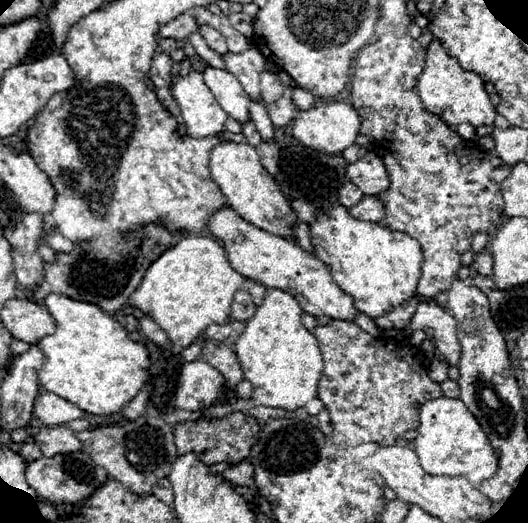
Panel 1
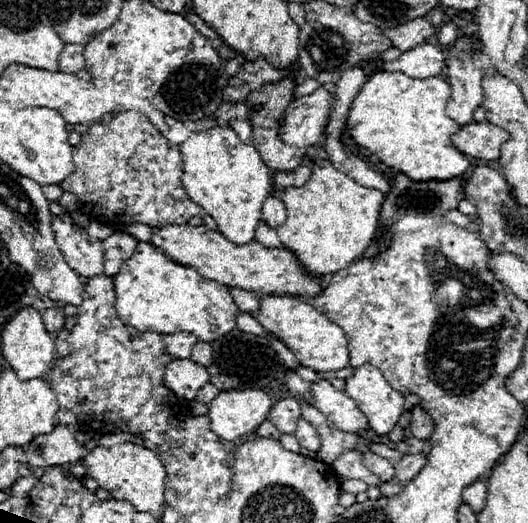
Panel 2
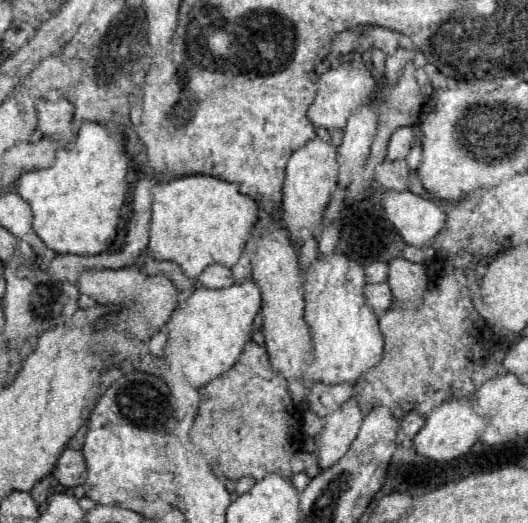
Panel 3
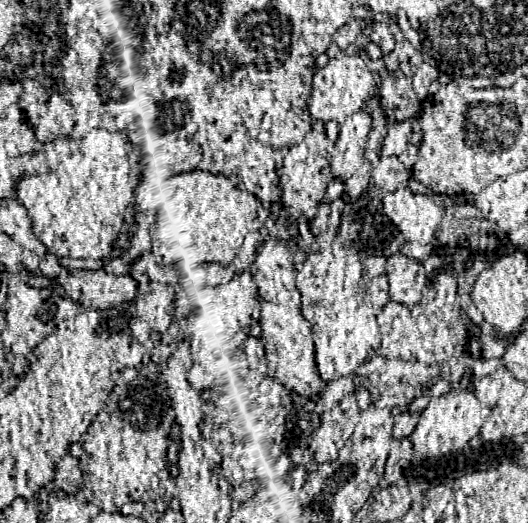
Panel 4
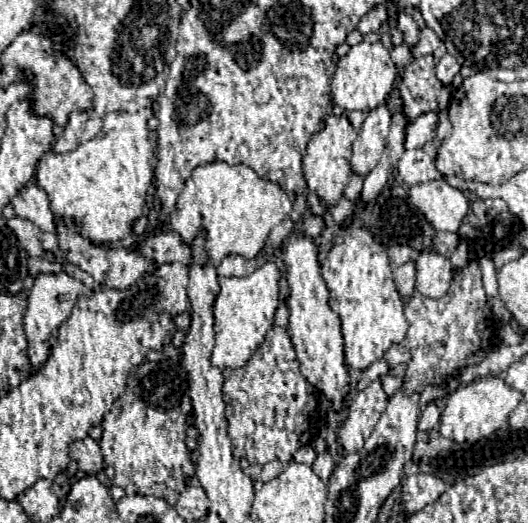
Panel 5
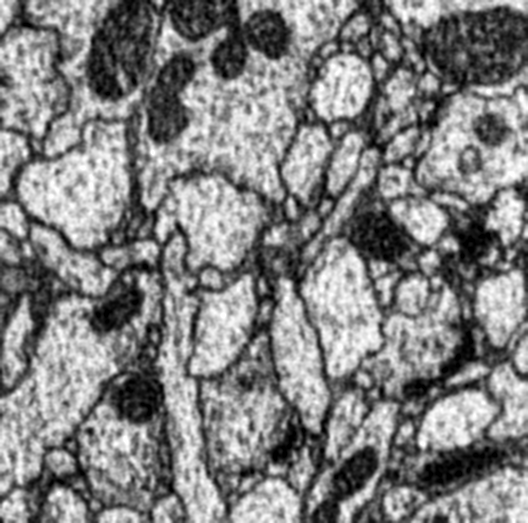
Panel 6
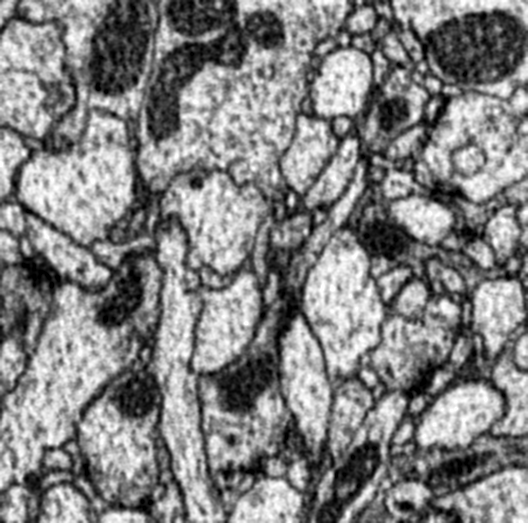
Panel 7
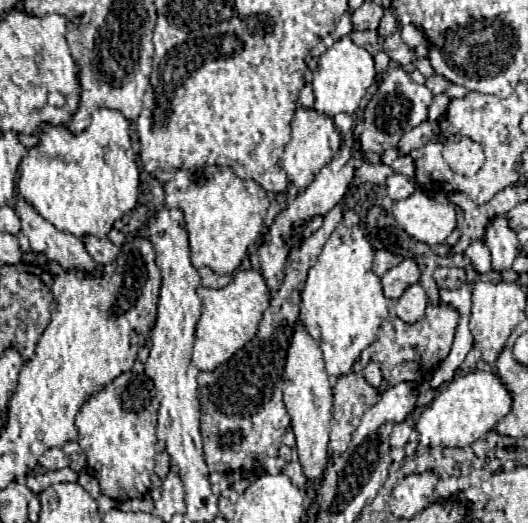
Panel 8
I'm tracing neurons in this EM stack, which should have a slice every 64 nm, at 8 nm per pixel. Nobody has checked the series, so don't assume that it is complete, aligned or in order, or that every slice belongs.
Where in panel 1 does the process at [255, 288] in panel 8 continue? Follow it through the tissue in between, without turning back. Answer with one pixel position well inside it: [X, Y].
[281, 358]

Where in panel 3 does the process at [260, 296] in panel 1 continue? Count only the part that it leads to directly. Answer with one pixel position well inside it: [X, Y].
[242, 271]

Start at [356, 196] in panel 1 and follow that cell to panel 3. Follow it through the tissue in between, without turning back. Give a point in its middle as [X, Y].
[376, 272]

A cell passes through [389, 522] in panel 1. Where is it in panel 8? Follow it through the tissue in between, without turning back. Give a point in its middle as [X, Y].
[172, 489]

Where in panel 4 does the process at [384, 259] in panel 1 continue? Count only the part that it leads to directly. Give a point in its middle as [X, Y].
[334, 293]

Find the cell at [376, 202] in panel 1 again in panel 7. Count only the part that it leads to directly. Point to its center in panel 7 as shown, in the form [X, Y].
[390, 284]

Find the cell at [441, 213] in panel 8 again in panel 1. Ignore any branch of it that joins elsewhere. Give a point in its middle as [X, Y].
[333, 126]

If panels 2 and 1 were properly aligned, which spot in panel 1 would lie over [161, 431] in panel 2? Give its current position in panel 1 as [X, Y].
[410, 127]

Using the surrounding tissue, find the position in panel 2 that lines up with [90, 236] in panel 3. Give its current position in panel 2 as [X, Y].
[366, 119]

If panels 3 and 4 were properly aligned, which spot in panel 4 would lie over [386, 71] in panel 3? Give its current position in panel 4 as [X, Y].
[384, 66]

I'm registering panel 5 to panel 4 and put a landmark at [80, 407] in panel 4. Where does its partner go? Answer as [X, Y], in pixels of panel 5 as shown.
[102, 390]

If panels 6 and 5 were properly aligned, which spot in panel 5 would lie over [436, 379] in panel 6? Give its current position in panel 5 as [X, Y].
[460, 364]

